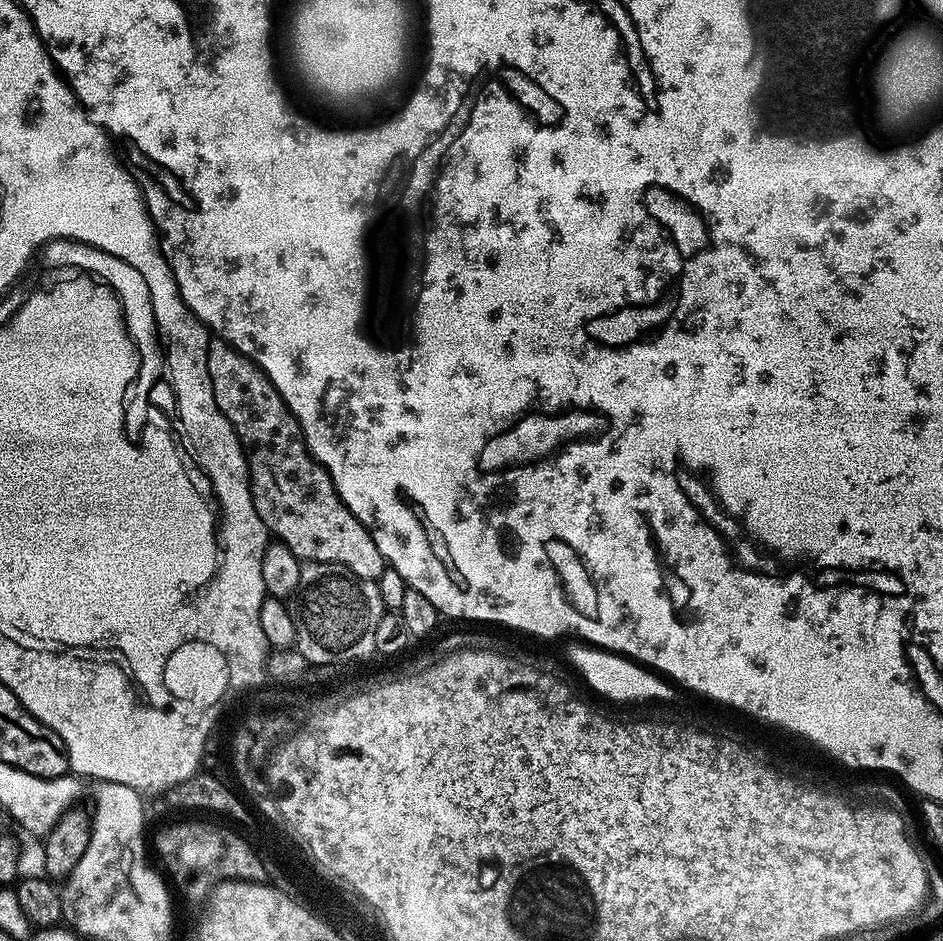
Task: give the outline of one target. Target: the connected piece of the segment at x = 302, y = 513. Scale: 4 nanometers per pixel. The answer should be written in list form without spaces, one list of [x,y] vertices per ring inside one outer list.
[[[219,338],[213,339],[208,345],[208,369],[214,390],[214,402],[218,402],[218,410],[222,410],[225,418],[232,423],[240,445],[244,448],[244,456],[248,459],[248,484],[252,488],[254,510],[258,510],[258,518],[262,518],[269,533],[279,543],[286,545],[302,562],[317,560],[338,564],[358,578],[376,581],[386,567],[384,555],[380,553],[378,546],[374,546],[374,538],[358,522],[358,518],[350,514],[350,510],[336,492],[328,471],[309,454],[296,415],[286,406],[282,394],[274,390],[267,374],[228,341]]]

